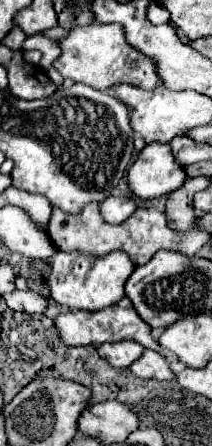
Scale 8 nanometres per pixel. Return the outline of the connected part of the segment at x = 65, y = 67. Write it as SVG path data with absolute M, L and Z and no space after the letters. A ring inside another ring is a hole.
M88 24L76 26L68 32L66 38L58 40L62 54L54 60L54 68L62 74L62 78L72 78L74 82L88 84L98 90L106 90L114 84L132 84L138 88L152 90L158 86L158 76L154 62L134 50L124 40L124 30L118 24Z

